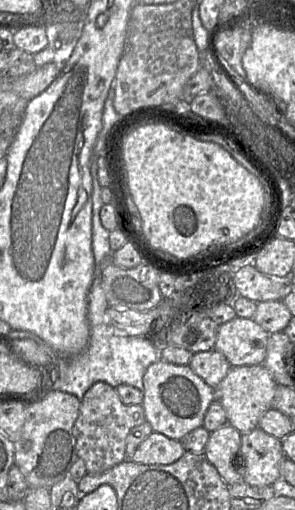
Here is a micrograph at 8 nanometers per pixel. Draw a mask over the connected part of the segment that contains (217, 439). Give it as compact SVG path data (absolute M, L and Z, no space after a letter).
M227 423L210 432L204 450L207 459L228 486L244 482L242 475L236 471L235 462L236 453L241 447L241 437L242 433Z

